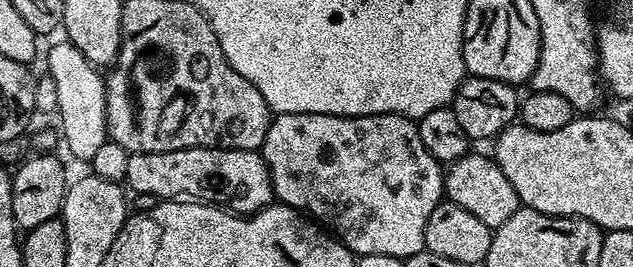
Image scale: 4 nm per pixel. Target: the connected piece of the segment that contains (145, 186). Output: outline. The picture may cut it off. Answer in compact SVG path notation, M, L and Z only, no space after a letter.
M186 148L185 150L169 150L168 152L133 152L129 158L129 170L125 184L130 191L132 188L132 193L153 194L160 201L187 197L196 202L210 202L216 206L223 206L228 203L226 200L231 200L235 195L239 195L238 211L243 214L259 212L275 200L275 183L271 181L271 172L267 168L267 163L264 162L262 155L258 151L250 152L249 150L233 150L232 148Z

